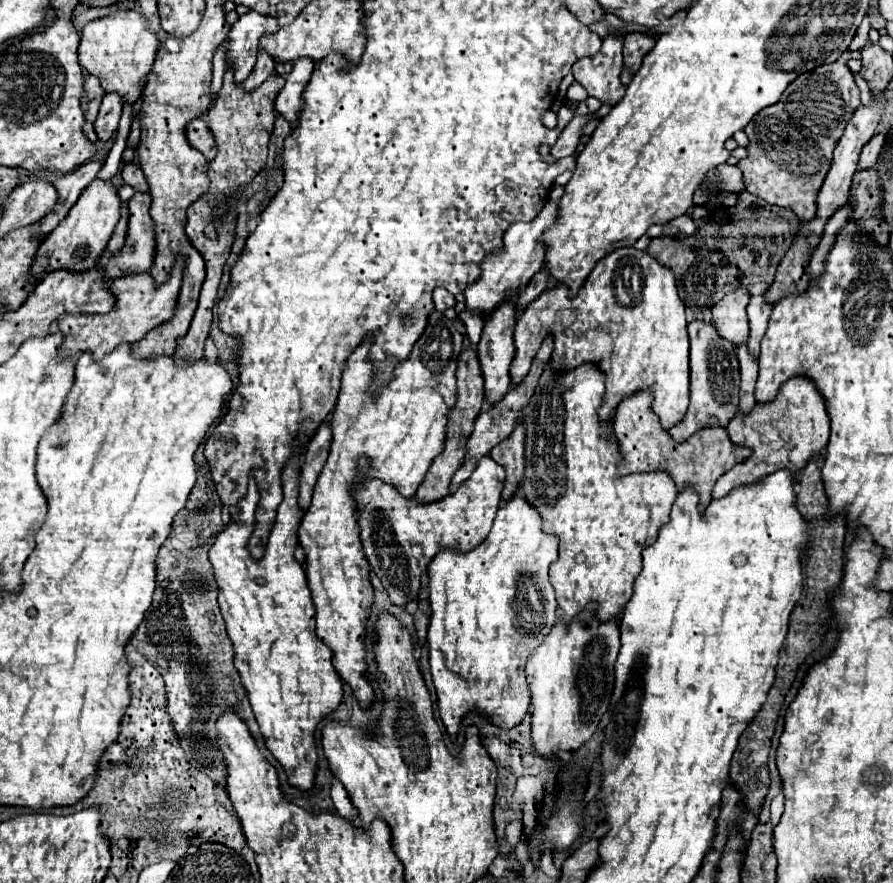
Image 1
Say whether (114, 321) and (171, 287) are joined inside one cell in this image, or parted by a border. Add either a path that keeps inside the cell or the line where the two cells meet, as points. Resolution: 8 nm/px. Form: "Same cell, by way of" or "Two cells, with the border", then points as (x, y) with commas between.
Same cell, by way of (143, 313)

